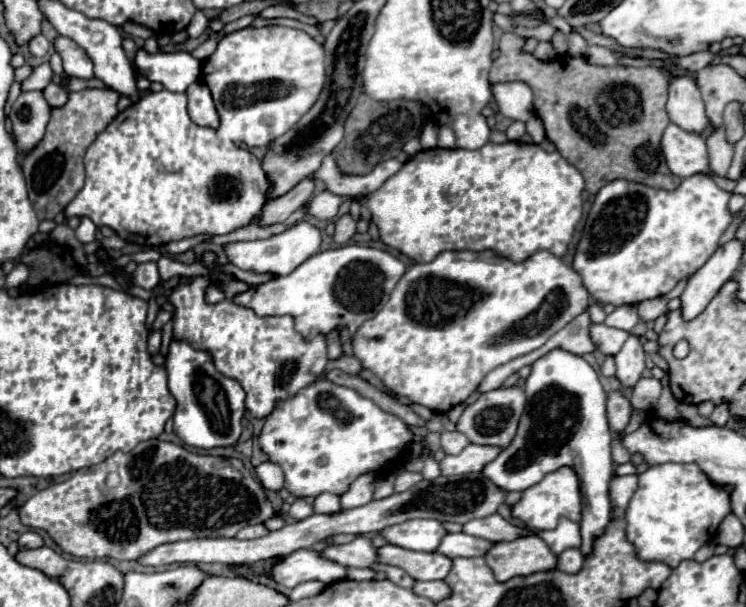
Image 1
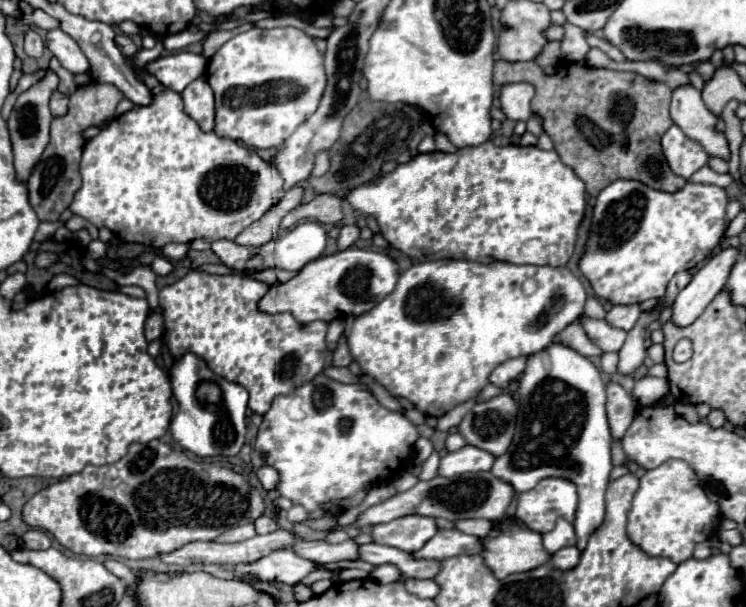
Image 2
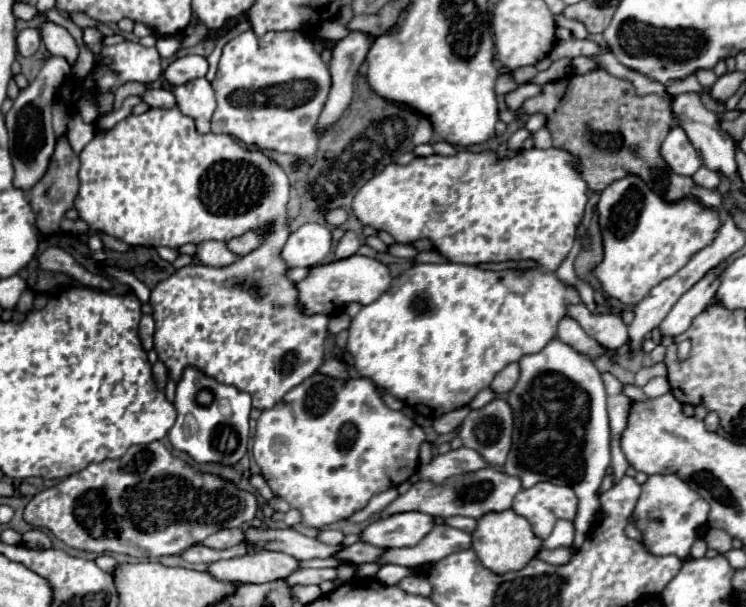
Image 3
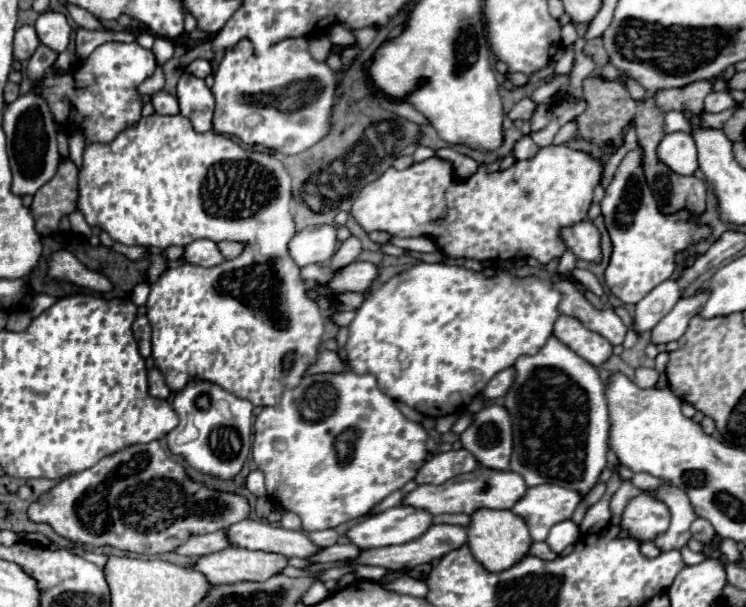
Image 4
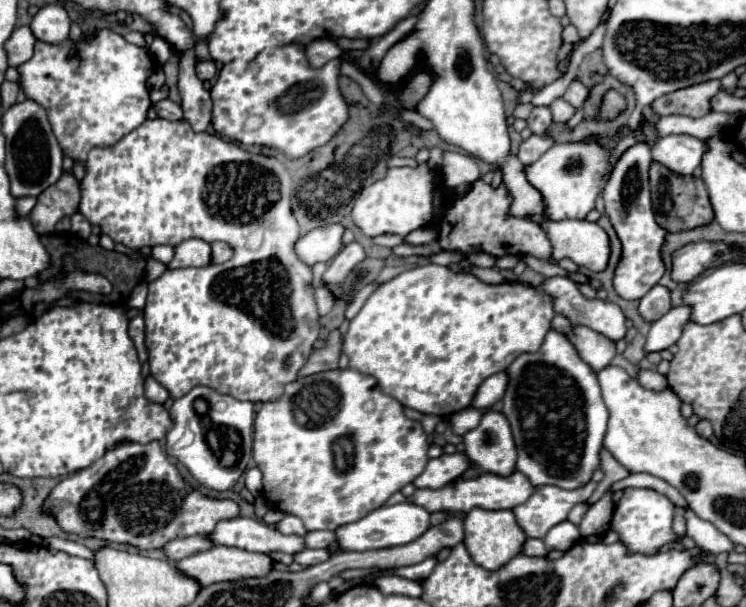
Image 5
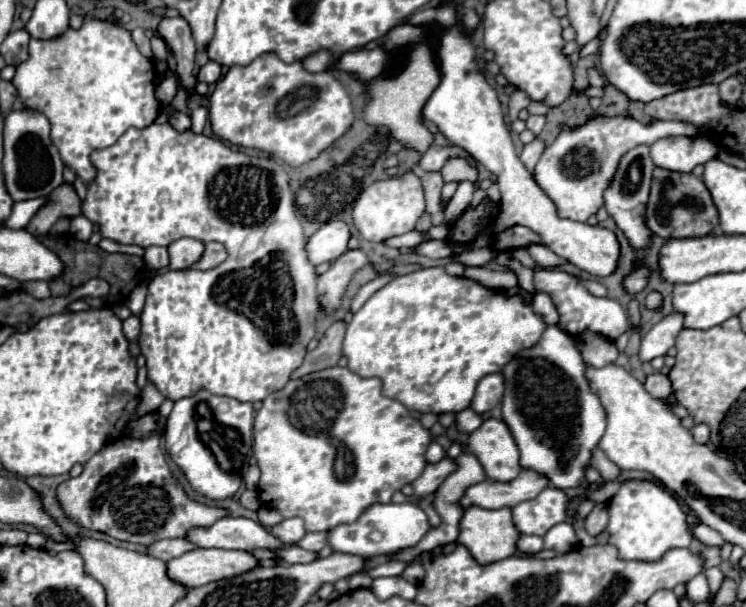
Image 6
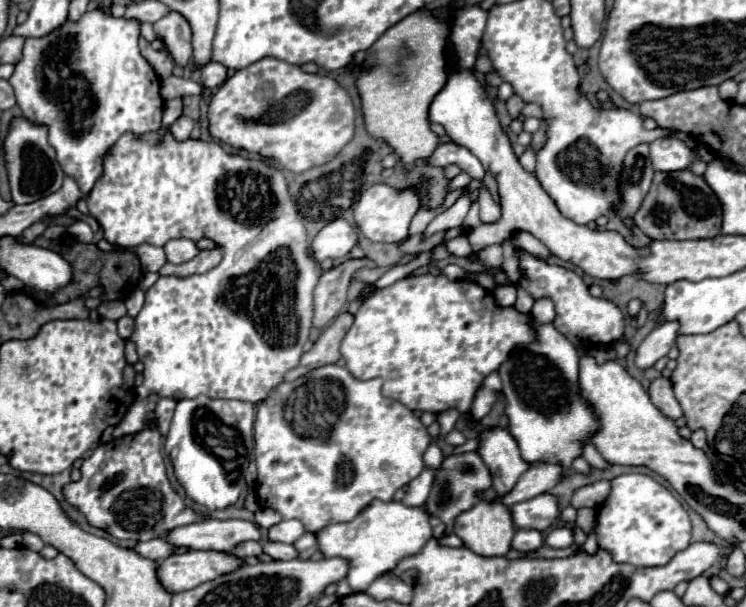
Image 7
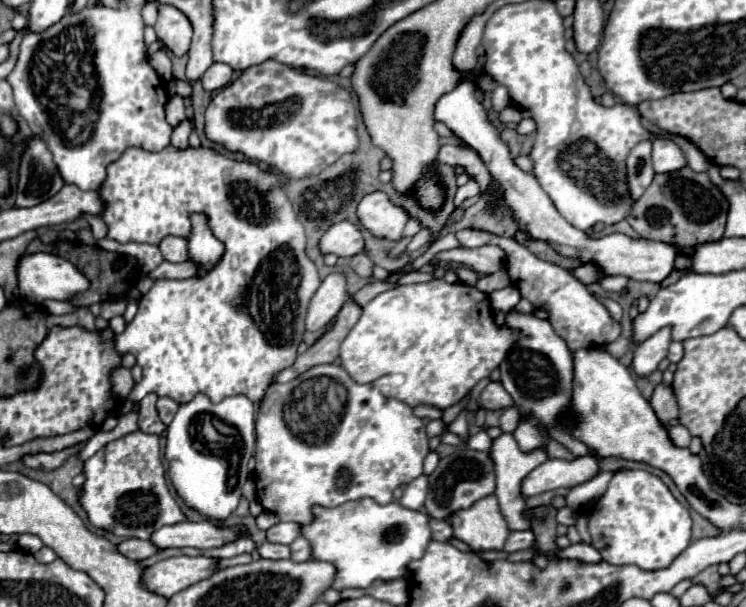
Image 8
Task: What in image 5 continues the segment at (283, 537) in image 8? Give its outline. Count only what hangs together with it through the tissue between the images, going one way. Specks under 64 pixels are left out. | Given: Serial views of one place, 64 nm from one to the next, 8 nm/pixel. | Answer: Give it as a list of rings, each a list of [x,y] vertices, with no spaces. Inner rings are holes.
[[[286,514],[278,524],[276,528],[282,532],[282,534],[300,534],[304,536],[306,534],[306,528],[302,524],[302,520],[298,516],[292,516],[292,514]]]

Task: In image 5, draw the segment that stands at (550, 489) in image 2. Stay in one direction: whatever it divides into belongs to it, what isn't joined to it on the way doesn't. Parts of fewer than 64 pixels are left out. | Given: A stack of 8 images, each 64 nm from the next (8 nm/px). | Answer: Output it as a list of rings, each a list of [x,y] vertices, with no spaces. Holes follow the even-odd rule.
[[[590,482],[584,488],[576,488],[576,490],[540,486],[524,504],[516,506],[512,512],[518,524],[522,526],[522,530],[530,538],[544,538],[552,526],[568,518],[568,512],[578,502],[588,500],[594,488],[596,488],[596,482]]]

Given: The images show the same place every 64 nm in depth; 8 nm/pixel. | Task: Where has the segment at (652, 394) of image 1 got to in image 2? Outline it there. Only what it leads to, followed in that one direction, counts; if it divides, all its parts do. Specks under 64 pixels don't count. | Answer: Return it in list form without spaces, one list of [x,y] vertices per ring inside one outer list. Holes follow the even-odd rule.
[[[640,378],[634,384],[632,390],[632,400],[636,408],[644,408],[644,406],[654,406],[664,394],[668,392],[668,380],[666,378]]]

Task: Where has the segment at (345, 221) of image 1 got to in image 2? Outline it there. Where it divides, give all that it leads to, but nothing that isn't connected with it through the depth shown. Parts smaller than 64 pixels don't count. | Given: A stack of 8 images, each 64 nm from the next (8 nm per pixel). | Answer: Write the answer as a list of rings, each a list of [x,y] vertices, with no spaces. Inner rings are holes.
[[[344,224],[340,226],[340,234],[338,234],[338,250],[346,250],[350,248],[354,242],[358,240],[358,226],[354,224]]]

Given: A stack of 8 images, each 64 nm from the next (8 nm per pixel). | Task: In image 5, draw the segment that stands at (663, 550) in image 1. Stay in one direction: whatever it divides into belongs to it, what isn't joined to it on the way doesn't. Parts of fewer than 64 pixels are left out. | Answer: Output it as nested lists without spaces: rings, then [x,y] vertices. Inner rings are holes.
[[[676,506],[674,510],[674,534],[676,536],[686,534],[686,506]]]

